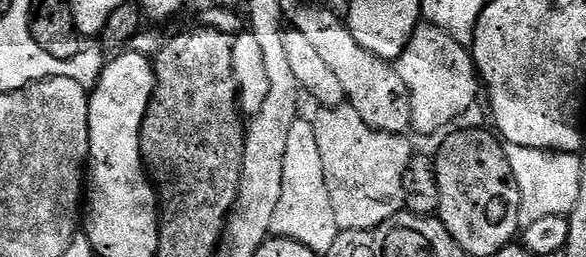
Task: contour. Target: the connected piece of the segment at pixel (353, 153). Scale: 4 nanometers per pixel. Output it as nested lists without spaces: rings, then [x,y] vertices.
[[[349,104],[328,106],[317,112],[319,114],[312,118],[316,148],[320,148],[320,164],[324,164],[324,180],[339,231],[371,230],[384,224],[384,220],[403,213],[404,168],[408,168],[408,160],[412,156],[409,137],[406,134],[389,134],[368,128],[368,124],[360,120],[360,112],[356,112],[356,108]]]

